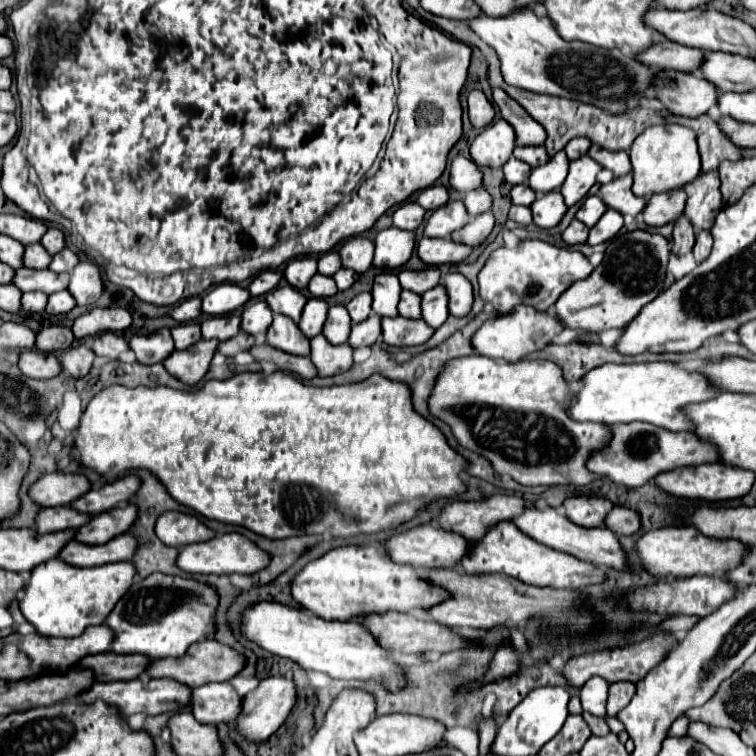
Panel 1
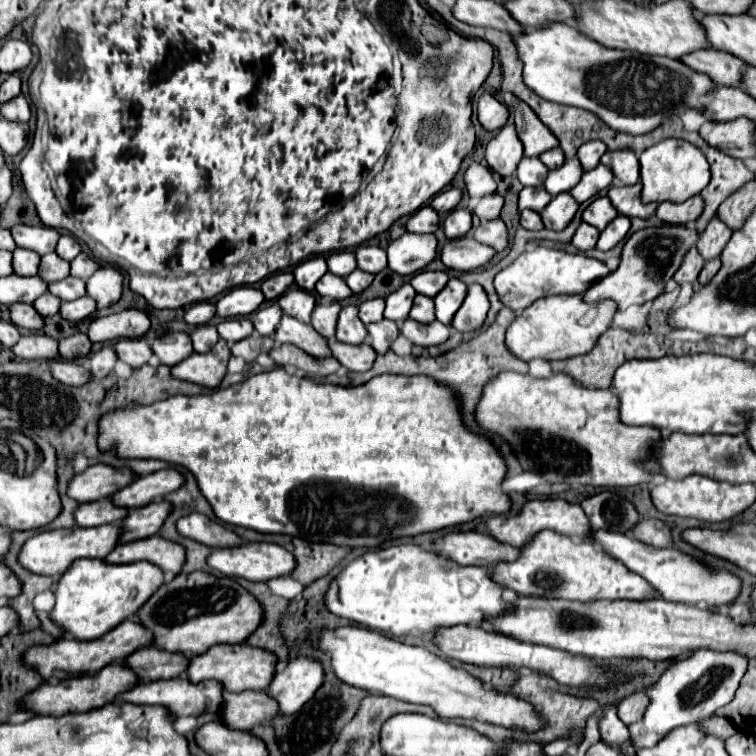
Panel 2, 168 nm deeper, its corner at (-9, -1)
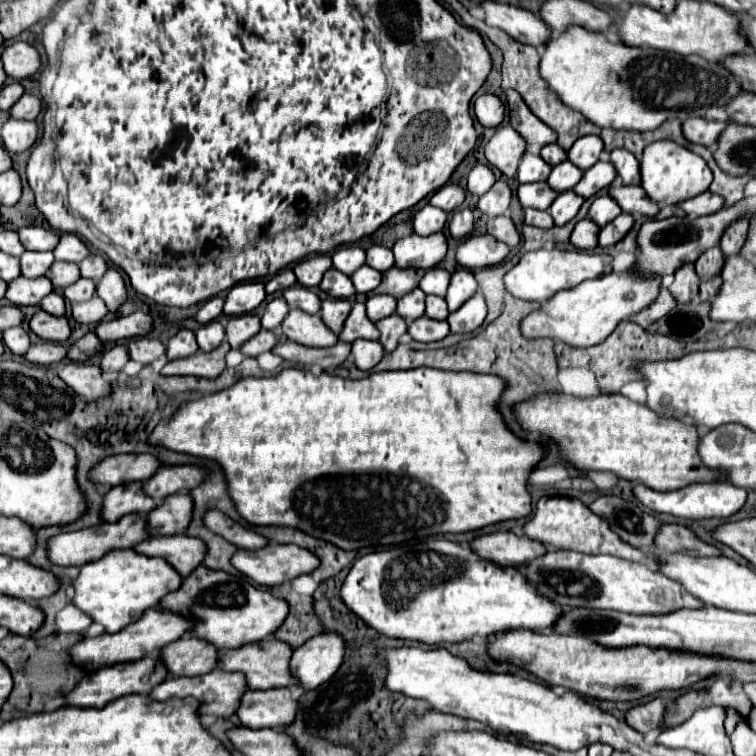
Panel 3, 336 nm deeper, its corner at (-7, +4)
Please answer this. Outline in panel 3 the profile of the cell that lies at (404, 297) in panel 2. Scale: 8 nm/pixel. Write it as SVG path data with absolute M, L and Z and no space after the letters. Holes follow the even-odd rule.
M414 289L410 293L406 293L404 297L398 299L398 305L396 305L396 313L400 317L404 317L406 321L414 321L416 317L422 317L424 315L424 291L420 289Z

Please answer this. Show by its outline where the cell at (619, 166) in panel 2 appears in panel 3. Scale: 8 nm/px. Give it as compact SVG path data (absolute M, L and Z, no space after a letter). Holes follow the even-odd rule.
M614 149L610 151L610 163L616 167L618 175L626 185L638 185L640 183L640 163L638 159L626 151L626 149Z

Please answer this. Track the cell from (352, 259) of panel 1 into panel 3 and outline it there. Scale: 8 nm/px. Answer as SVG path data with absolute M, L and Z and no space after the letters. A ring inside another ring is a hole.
M374 245L366 251L366 265L374 267L376 271L386 271L394 265L394 255L390 249L386 249L382 245Z

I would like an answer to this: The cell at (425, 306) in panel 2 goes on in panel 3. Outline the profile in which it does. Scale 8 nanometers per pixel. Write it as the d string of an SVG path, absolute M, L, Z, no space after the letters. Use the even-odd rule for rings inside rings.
M426 295L426 317L432 319L446 319L448 317L448 307L444 303L444 297L436 297L436 295Z

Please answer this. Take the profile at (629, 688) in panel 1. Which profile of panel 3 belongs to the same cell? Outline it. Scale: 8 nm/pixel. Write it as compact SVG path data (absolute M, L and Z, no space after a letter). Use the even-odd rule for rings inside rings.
M652 699L648 703L634 705L632 709L628 709L624 713L626 723L632 729L640 731L642 735L646 735L650 731L658 731L660 729L662 715L664 715L664 703L662 703L662 699Z

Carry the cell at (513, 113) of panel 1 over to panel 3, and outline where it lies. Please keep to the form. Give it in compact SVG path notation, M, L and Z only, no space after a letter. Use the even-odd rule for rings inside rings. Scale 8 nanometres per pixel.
M508 89L506 91L506 99L508 99L508 109L510 109L510 113L508 113L510 115L510 125L526 139L528 145L540 145L540 147L544 147L544 145L556 143L558 135L548 125L544 125L528 109L528 105L524 103L524 99L516 91Z

